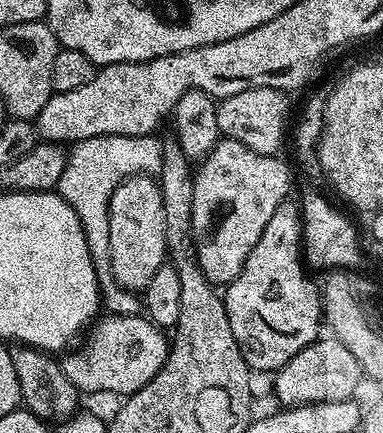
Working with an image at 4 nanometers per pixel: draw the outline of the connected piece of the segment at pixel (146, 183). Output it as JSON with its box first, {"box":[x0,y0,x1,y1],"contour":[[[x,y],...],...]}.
{"box":[108,174,167,291],"contour":[[[136,174],[124,181],[112,192],[110,219],[108,220],[108,244],[110,245],[110,271],[125,290],[145,291],[148,280],[167,261],[166,217],[162,189],[153,177]]]}

